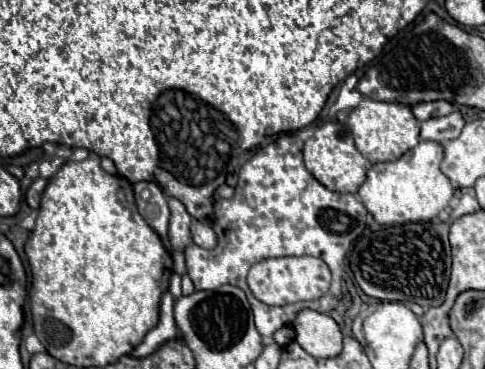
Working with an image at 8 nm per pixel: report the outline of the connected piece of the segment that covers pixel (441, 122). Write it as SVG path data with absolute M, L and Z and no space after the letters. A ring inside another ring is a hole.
M458 110L448 114L448 116L430 118L430 120L424 120L420 124L420 138L422 140L434 140L434 142L446 142L446 140L458 138L464 124L466 122Z

